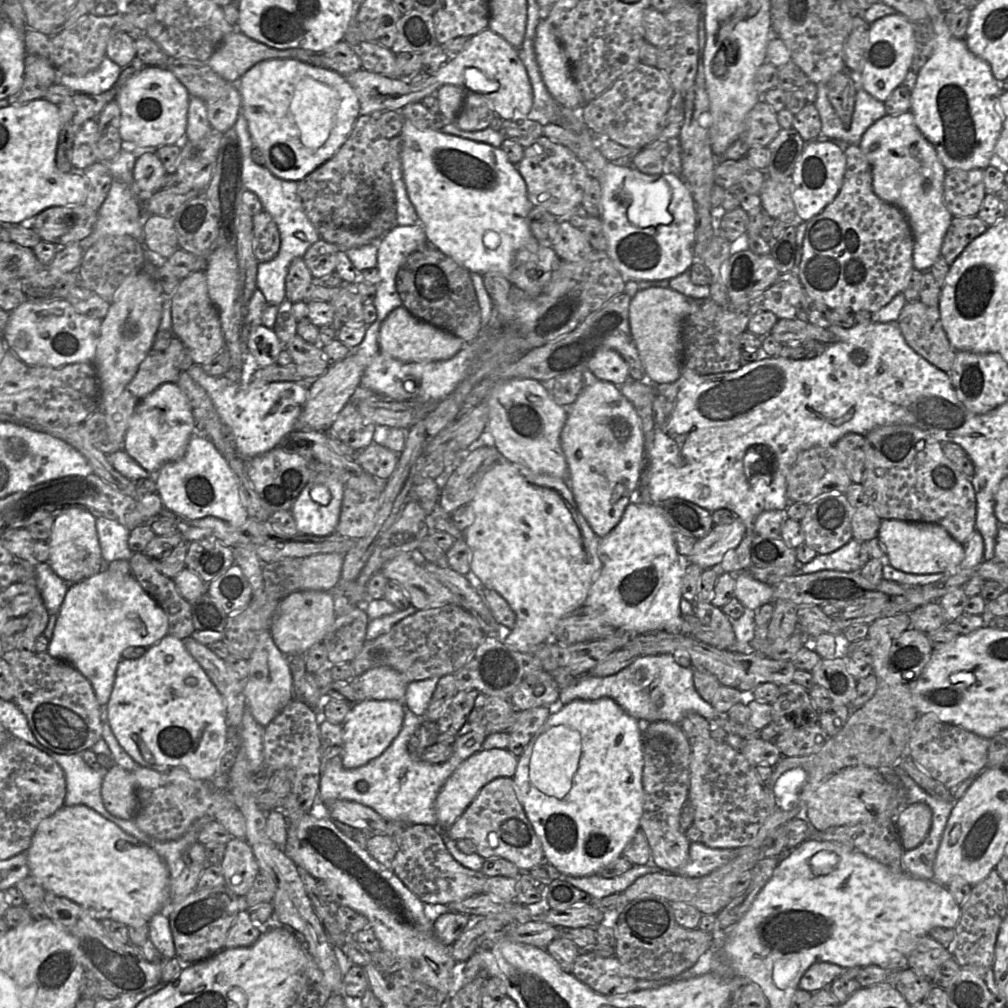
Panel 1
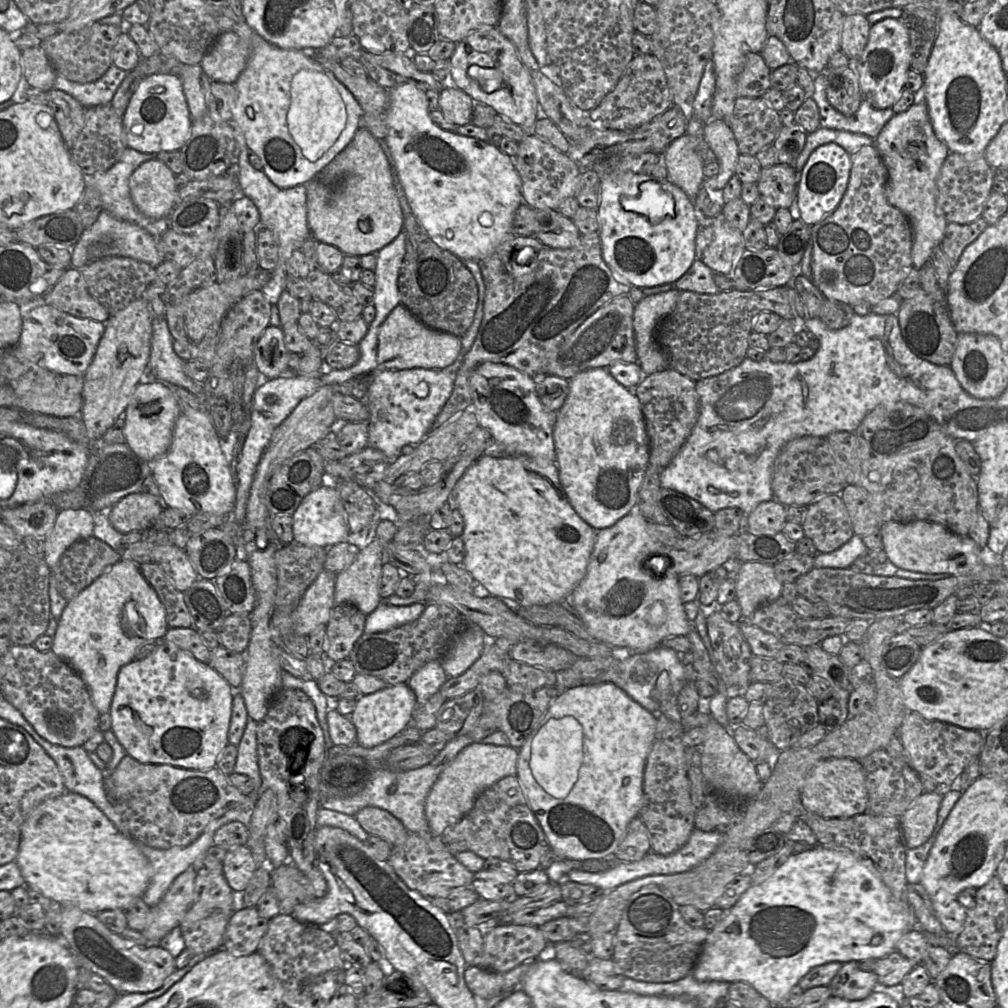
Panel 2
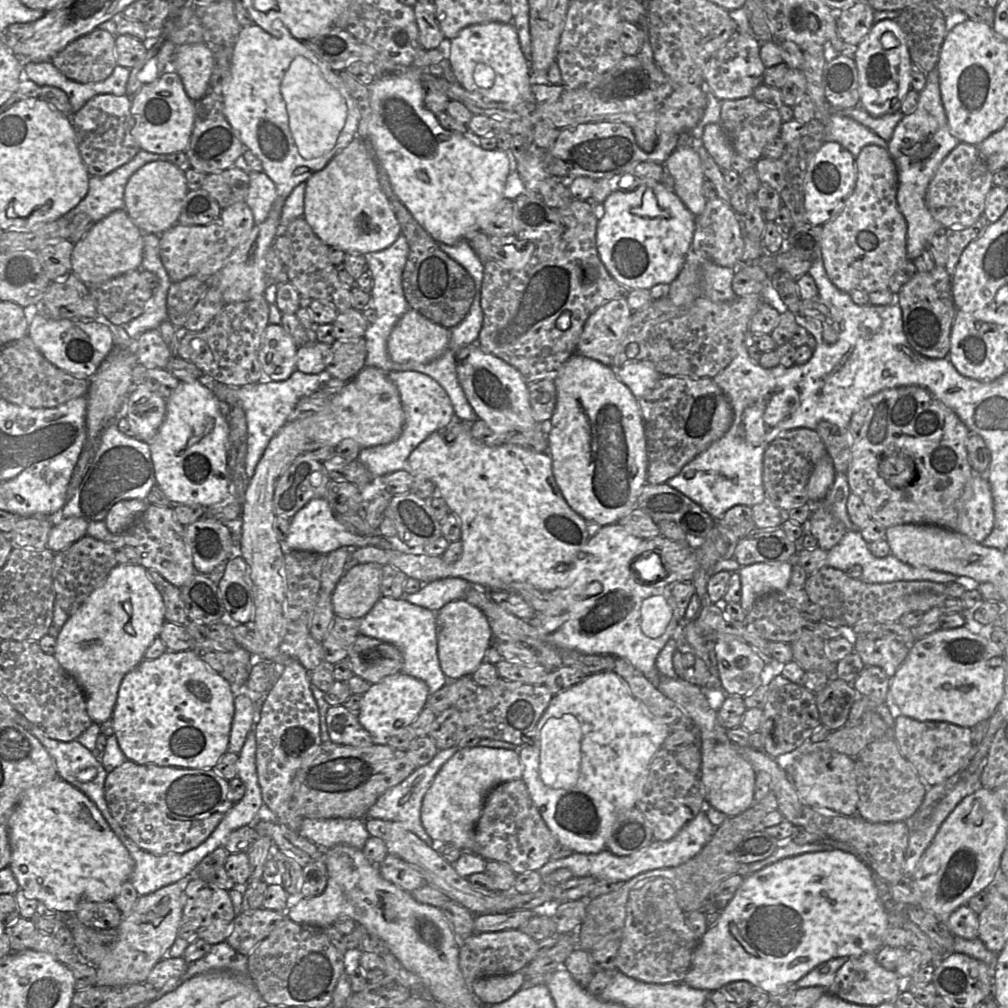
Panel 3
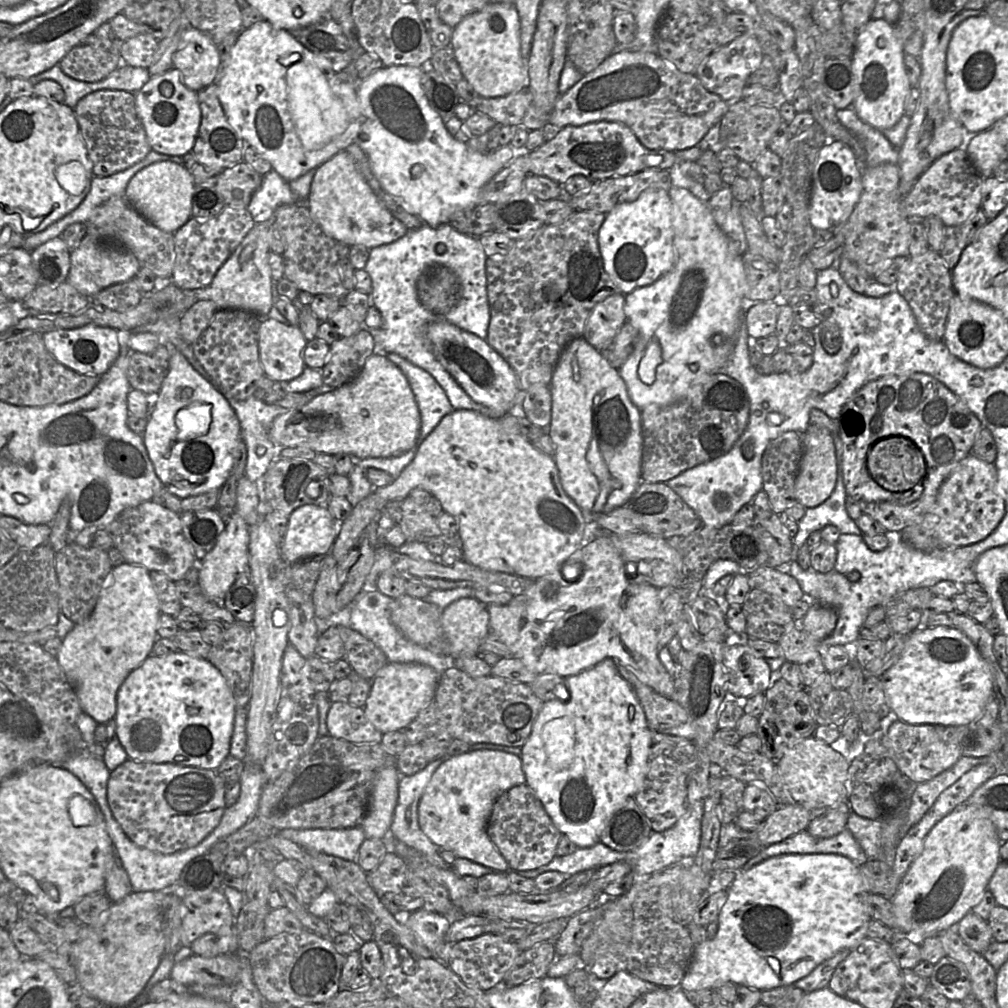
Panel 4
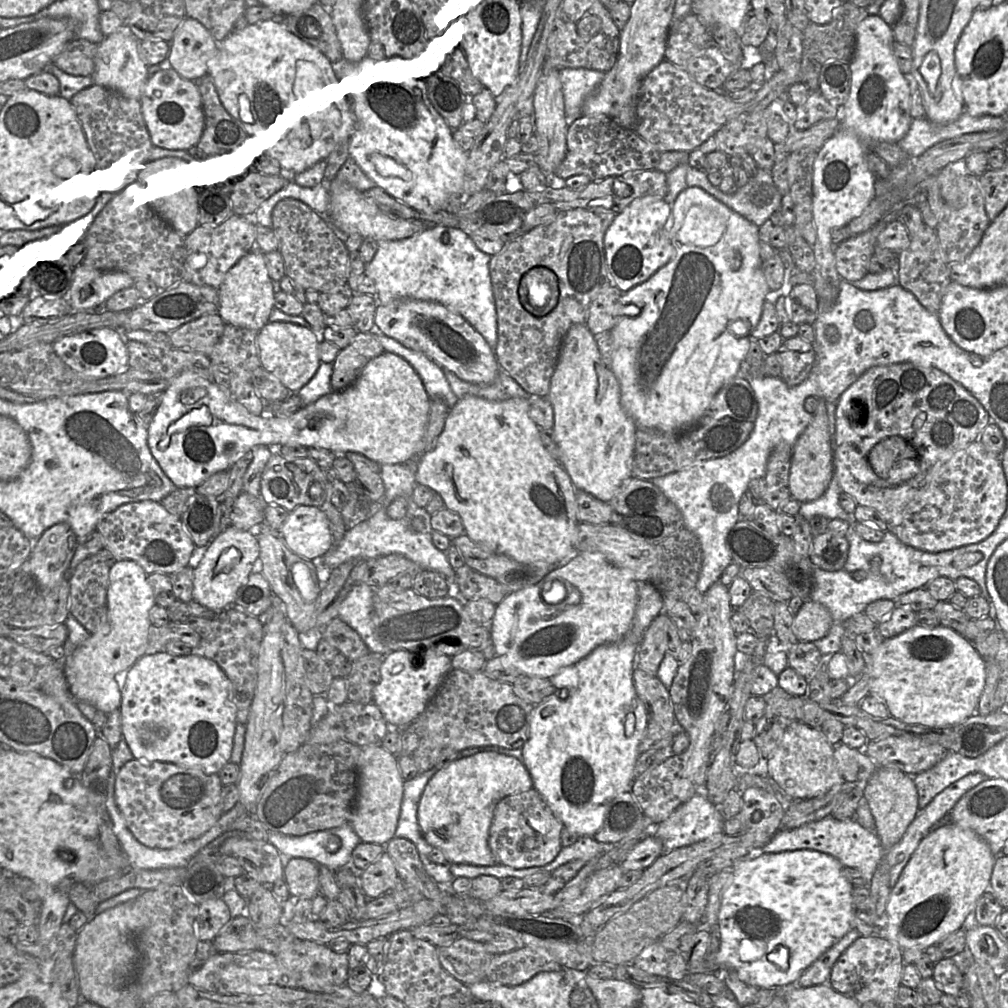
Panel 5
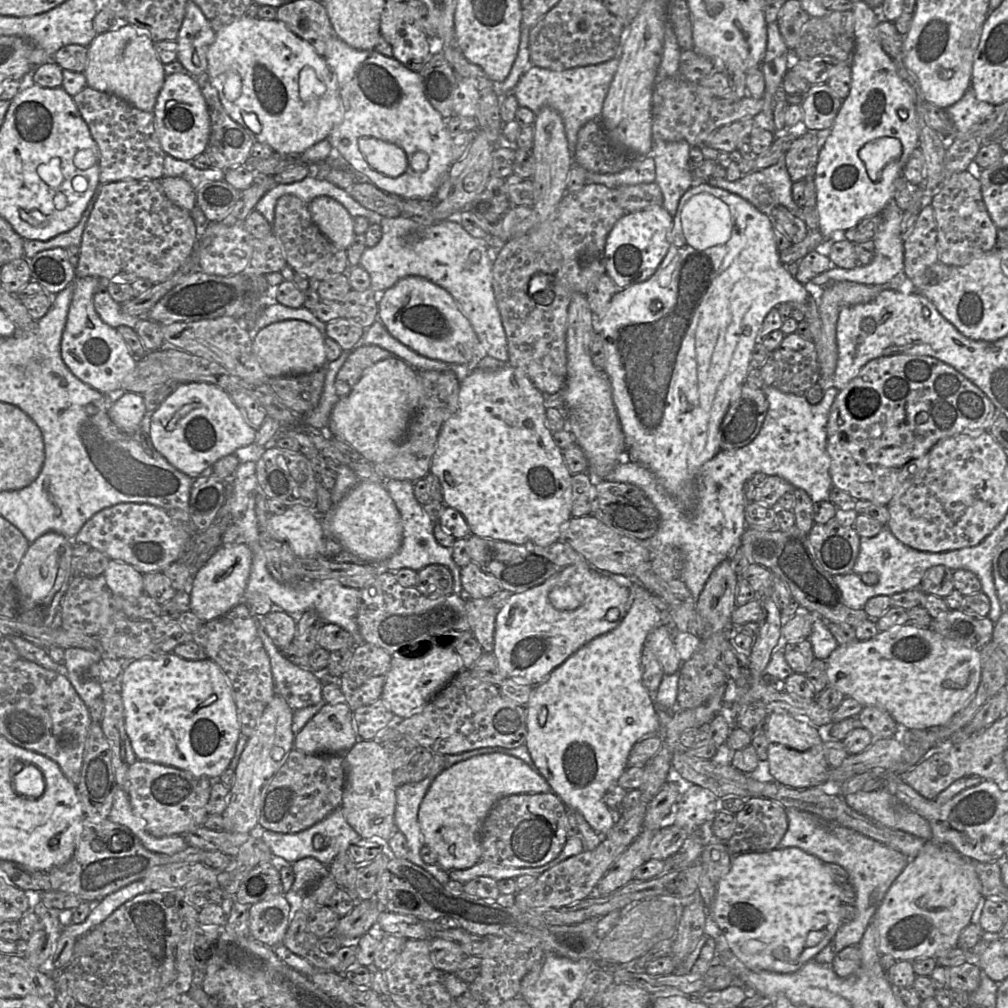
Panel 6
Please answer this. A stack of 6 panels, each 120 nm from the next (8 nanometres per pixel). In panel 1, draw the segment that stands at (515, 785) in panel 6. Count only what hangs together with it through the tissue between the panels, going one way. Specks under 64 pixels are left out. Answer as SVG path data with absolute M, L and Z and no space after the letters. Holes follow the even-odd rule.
M493 748L482 749L464 760L447 779L437 796L435 809L439 828L449 829L487 783L499 777L513 778L518 758L508 749Z

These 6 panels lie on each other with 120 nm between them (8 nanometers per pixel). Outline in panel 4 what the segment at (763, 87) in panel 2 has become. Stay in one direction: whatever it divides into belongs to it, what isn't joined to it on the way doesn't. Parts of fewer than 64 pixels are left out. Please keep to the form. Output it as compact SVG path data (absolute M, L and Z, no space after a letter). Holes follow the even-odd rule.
M742 35L709 54L700 63L695 75L709 92L720 96L726 102L735 102L742 98L748 77L761 67L763 56L757 37Z

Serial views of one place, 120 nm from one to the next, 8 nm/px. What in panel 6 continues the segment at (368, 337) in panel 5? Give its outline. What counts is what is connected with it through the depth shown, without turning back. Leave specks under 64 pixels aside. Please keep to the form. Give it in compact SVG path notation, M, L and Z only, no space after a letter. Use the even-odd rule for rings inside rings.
M377 345L354 347L335 379L335 390L340 398L347 396L364 371L375 363L396 356Z

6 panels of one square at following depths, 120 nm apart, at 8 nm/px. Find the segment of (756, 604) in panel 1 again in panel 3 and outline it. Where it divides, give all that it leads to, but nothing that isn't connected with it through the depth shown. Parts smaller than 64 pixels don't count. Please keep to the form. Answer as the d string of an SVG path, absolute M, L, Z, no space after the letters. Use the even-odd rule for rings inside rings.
M791 561L777 563L755 563L741 566L741 599L739 604L745 613L755 600L769 592L782 592L790 583L793 564Z

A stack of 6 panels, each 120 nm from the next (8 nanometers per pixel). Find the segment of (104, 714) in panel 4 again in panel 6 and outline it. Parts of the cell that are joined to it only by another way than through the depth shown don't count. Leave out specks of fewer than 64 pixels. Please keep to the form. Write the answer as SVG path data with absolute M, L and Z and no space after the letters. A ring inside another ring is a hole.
M110 560L102 576L114 595L138 598L144 593L143 574L130 564Z

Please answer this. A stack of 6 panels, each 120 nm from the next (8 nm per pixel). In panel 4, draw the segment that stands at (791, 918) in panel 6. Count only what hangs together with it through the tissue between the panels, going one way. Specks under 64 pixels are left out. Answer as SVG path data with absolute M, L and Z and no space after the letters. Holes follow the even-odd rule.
M783 854L771 857L748 870L739 870L727 892L726 902L718 916L718 931L716 936L695 946L690 963L682 978L680 988L686 993L704 989L715 990L717 986L726 982L753 987L759 991L770 990L780 986L794 987L796 981L807 976L825 960L842 950L852 949L856 946L866 937L868 923L871 920L867 912L866 903L866 895L870 892L867 892L863 885L859 866L851 859L840 854Z

